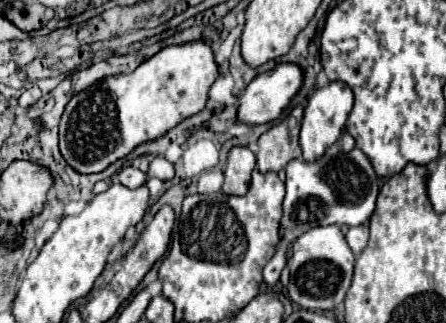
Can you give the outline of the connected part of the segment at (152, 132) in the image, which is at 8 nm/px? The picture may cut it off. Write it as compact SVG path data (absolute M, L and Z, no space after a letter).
M196 40L162 48L130 74L102 78L74 94L62 114L60 152L64 160L82 174L102 172L138 144L160 138L180 120L198 114L218 74L210 44Z

